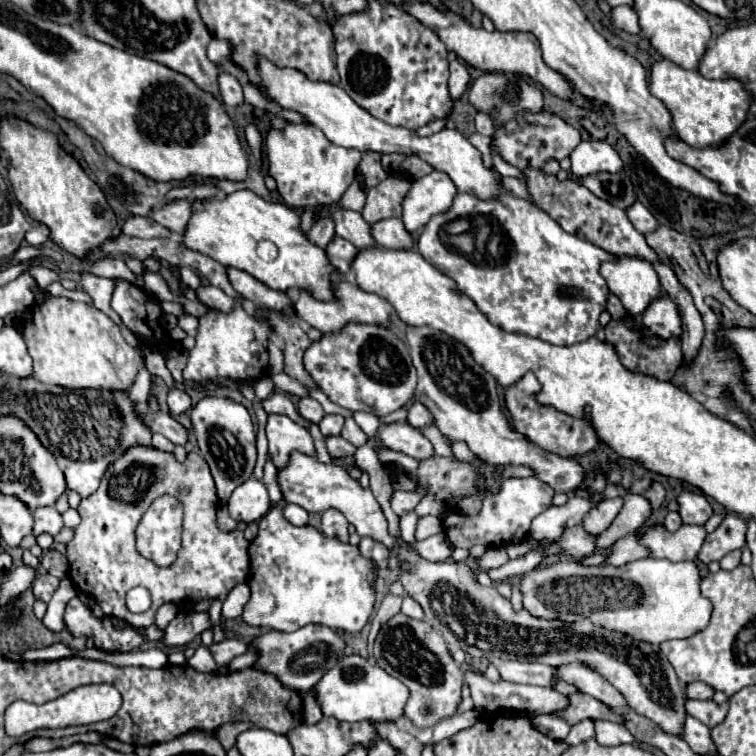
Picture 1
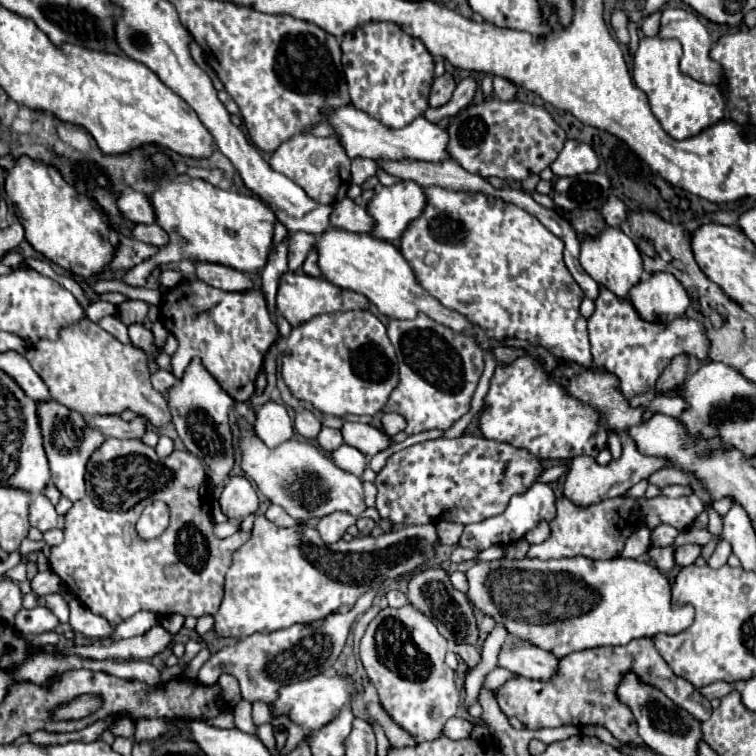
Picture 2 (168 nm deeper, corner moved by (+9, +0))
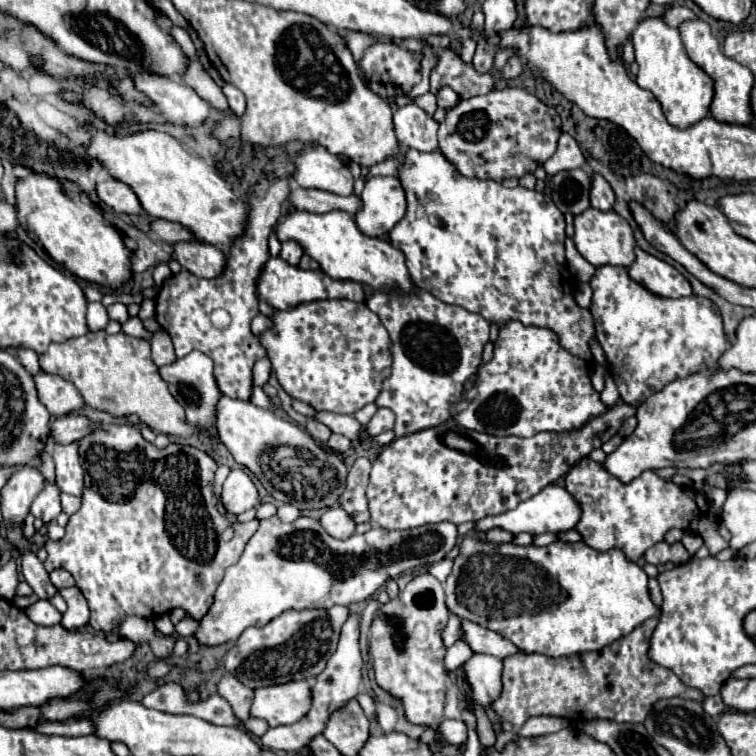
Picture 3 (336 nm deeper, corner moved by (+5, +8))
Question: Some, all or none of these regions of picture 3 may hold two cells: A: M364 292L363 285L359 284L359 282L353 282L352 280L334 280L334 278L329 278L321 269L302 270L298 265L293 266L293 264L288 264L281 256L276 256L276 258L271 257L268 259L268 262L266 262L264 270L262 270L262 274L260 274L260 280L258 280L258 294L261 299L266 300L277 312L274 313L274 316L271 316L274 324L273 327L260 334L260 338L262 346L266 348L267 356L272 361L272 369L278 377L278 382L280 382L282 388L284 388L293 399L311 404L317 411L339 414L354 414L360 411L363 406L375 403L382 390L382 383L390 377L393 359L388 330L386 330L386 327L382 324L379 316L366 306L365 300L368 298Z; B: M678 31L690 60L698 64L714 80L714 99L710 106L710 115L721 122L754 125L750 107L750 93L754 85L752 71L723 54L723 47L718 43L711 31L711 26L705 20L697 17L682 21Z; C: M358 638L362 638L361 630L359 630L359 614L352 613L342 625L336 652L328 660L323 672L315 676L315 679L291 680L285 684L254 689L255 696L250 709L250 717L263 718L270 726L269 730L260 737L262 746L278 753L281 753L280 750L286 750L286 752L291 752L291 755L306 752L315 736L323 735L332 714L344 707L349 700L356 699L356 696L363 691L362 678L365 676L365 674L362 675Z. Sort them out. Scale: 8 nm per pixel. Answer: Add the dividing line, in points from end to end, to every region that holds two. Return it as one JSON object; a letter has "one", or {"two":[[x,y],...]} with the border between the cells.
{"A":{"two":[[364,303],[344,298],[316,299],[299,303],[289,309],[279,309],[277,311]]},"B":"one","C":{"two":[[313,679],[312,703],[307,713],[295,723],[270,727]]}}

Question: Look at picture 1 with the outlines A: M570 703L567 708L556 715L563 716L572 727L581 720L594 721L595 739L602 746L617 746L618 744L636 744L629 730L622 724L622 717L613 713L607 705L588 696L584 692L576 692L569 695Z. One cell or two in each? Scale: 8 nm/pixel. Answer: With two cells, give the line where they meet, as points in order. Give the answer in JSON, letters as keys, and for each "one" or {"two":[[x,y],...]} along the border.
{"A":{"two":[[593,720],[609,719],[621,723]]}}

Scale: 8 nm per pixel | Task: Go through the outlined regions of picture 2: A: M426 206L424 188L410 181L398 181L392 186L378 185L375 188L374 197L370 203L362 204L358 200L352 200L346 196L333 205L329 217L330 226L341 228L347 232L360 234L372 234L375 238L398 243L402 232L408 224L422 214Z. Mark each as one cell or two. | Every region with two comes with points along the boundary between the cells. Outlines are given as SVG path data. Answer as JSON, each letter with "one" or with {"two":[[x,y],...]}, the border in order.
{"A":{"two":[[364,204],[373,222],[369,232]]}}

